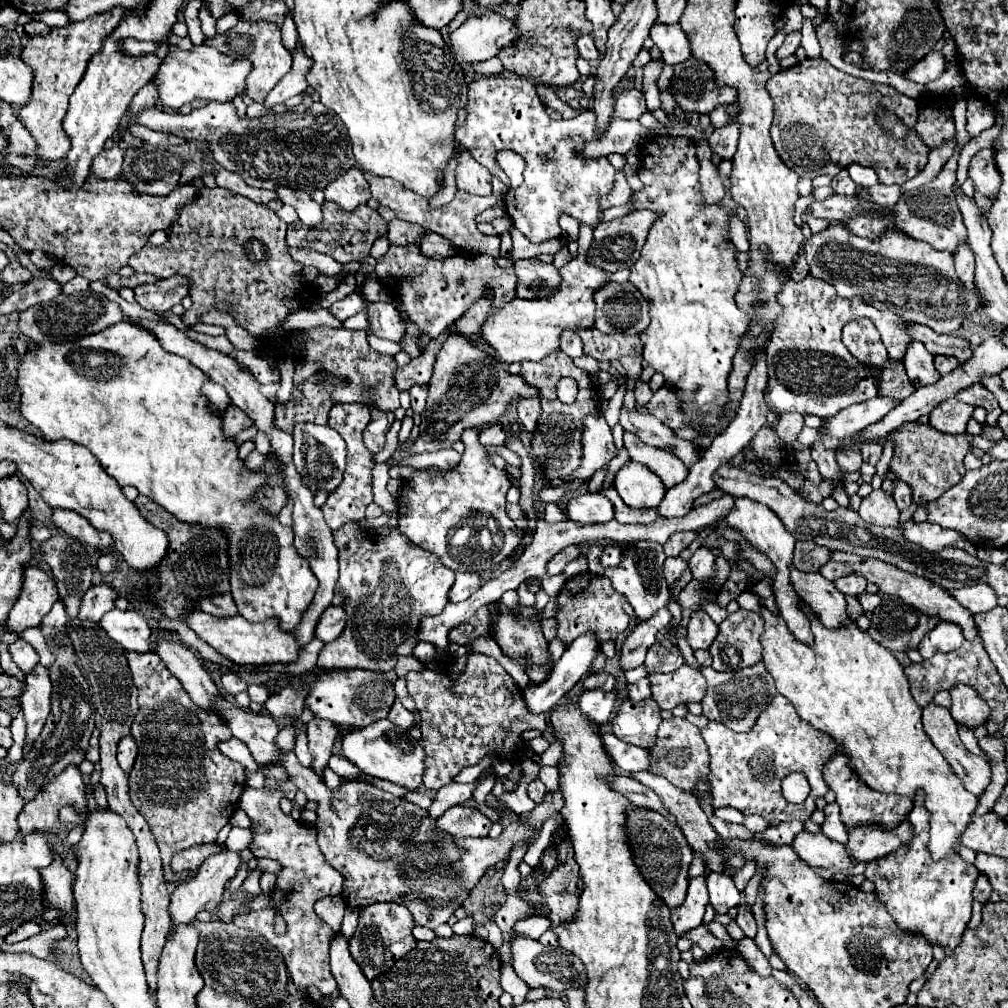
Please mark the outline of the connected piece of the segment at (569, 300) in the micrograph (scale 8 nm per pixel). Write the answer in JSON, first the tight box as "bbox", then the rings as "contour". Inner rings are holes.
{"bbox":[481,224,609,364],"contour":[[[587,224],[580,226],[578,238],[578,253],[580,254],[561,268],[561,284],[551,296],[541,298],[541,300],[515,298],[507,302],[497,314],[491,314],[485,320],[481,334],[499,352],[505,364],[523,362],[523,360],[541,360],[549,356],[551,352],[561,350],[559,336],[563,334],[563,330],[585,330],[585,328],[595,326],[593,294],[595,290],[599,290],[601,286],[609,282],[609,276],[601,268],[593,268],[591,264],[587,264],[586,250],[593,241],[593,228]]]}

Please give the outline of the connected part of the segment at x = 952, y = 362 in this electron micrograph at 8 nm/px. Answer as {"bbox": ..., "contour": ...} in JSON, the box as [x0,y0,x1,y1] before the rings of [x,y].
{"bbox":[935,356,957,376],"contour":[[[935,356],[935,368],[941,376],[945,376],[957,368],[957,360],[953,356]]]}

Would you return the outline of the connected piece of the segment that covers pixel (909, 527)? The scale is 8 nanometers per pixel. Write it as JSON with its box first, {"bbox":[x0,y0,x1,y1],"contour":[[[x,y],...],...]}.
{"bbox":[903,520,977,554],"contour":[[[913,520],[903,522],[903,536],[909,542],[919,544],[921,548],[927,548],[929,552],[937,552],[939,548],[945,548],[947,544],[959,546],[971,554],[977,552],[977,548],[965,536],[959,536],[959,532],[939,528],[939,524],[931,524],[931,522],[919,522],[919,524]]]}

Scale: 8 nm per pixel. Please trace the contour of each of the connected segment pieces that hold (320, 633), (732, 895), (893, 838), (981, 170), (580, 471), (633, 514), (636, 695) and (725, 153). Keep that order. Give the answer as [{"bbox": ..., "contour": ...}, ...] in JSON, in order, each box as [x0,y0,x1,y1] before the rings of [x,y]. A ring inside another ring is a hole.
[{"bbox":[315,606,347,642],"contour":[[[329,606],[329,608],[321,614],[321,618],[319,618],[319,622],[317,622],[315,636],[317,636],[321,642],[333,642],[333,640],[343,632],[345,620],[347,620],[347,616],[345,616],[343,608],[339,608],[339,606]]]},{"bbox":[707,872,741,914],"contour":[[[709,872],[707,874],[707,890],[711,904],[715,912],[725,914],[729,908],[739,906],[741,902],[741,892],[735,888],[733,878],[721,874],[721,872]]]},{"bbox":[847,820,911,862],"contour":[[[901,820],[893,830],[885,830],[881,824],[855,826],[849,832],[847,850],[857,862],[873,862],[887,852],[903,846],[911,838],[911,824]]]},{"bbox":[969,150,999,196],"contour":[[[979,150],[969,164],[969,178],[973,180],[975,188],[985,196],[991,196],[991,192],[999,188],[999,172],[995,172],[995,162],[991,160],[991,156],[993,150]]]},{"bbox":[553,414,617,484],"contour":[[[591,414],[583,418],[583,458],[579,468],[565,480],[559,480],[553,484],[565,484],[565,482],[575,482],[575,480],[587,480],[593,476],[595,470],[599,470],[601,466],[609,464],[617,450],[613,444],[613,436],[611,436],[611,428],[605,422],[603,414]]]},{"bbox":[599,488,659,524],"contour":[[[601,488],[599,490],[603,496],[607,496],[613,504],[613,510],[615,510],[615,520],[619,524],[651,524],[659,518],[657,510],[633,510],[633,508],[627,508],[627,504],[623,504],[623,500],[617,496],[617,490],[615,488]]]},{"bbox":[627,677,651,700],"contour":[[[648,677],[642,678],[633,684],[627,684],[627,695],[631,700],[645,700],[651,696]]]},{"bbox":[709,122,739,158],"contour":[[[733,122],[733,124],[727,124],[723,128],[715,128],[713,134],[709,136],[709,146],[713,152],[717,152],[719,156],[723,158],[731,158],[735,154],[735,148],[737,148],[737,140],[739,140],[739,122]]]}]

